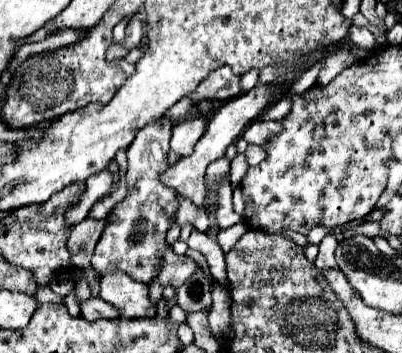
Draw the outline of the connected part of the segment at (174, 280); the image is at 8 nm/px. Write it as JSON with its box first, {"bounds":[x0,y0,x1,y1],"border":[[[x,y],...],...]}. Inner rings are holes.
{"bounds":[152,246,198,288],"border":[[[168,246],[166,252],[162,254],[162,258],[160,258],[160,270],[158,270],[158,274],[152,282],[158,282],[160,286],[180,288],[184,284],[184,280],[188,280],[192,276],[196,266],[198,264],[190,256],[178,256]]]}

